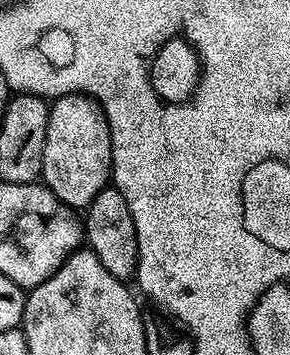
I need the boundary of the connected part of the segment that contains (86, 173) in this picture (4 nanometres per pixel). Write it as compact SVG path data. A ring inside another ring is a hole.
M69 93L63 97L53 98L50 105L50 114L48 115L48 131L44 139L44 159L42 160L42 176L41 180L44 182L47 189L53 191L61 201L70 206L75 211L85 210L86 206L92 203L92 199L96 199L96 195L100 195L102 189L107 188L108 182L112 177L112 139L110 138L110 124L104 115L104 111L99 107L98 102L92 97L87 97L84 93Z

